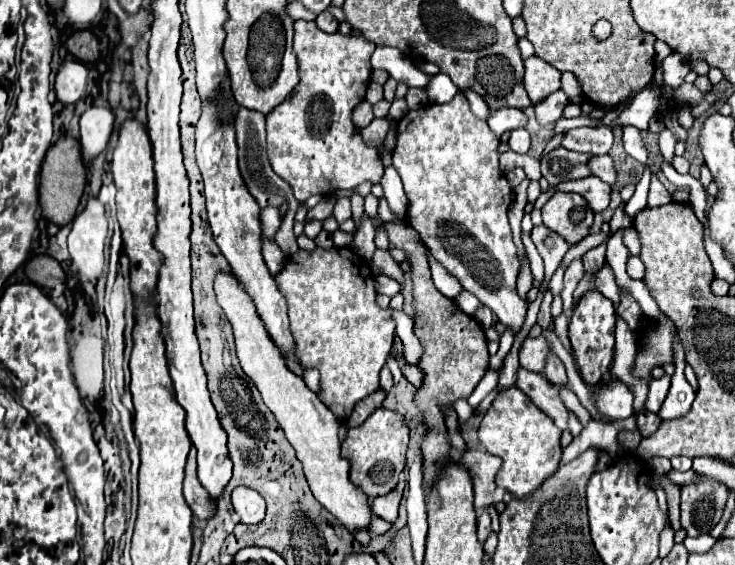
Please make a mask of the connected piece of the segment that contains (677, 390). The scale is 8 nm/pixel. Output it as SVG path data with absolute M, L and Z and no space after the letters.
M684 357L676 359L676 373L672 377L672 385L670 385L670 391L668 391L668 397L660 409L660 419L676 419L676 417L682 417L690 411L692 407L692 401L694 401L694 389L692 385L686 381L684 377Z

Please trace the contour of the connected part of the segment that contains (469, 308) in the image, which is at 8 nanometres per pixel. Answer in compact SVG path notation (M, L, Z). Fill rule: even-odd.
M462 291L462 295L458 295L454 301L456 301L456 305L462 307L462 311L466 311L466 315L470 315L470 317L474 317L474 313L476 313L478 307L480 307L478 299L476 299L472 293L468 293L468 291Z

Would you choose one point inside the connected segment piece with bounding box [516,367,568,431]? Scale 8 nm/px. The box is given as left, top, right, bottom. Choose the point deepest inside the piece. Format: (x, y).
(536, 386)

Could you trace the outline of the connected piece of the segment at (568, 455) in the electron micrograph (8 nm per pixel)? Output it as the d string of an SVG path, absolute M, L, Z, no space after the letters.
M634 415L627 419L606 421L606 423L598 421L598 419L590 419L590 423L582 429L582 433L578 437L574 437L572 443L566 447L566 451L562 453L562 463L560 465L572 461L576 455L582 455L584 449L588 449L588 447L610 451L612 457L624 455L624 451L616 443L616 435L618 435L618 431L622 431L623 429L637 430Z

